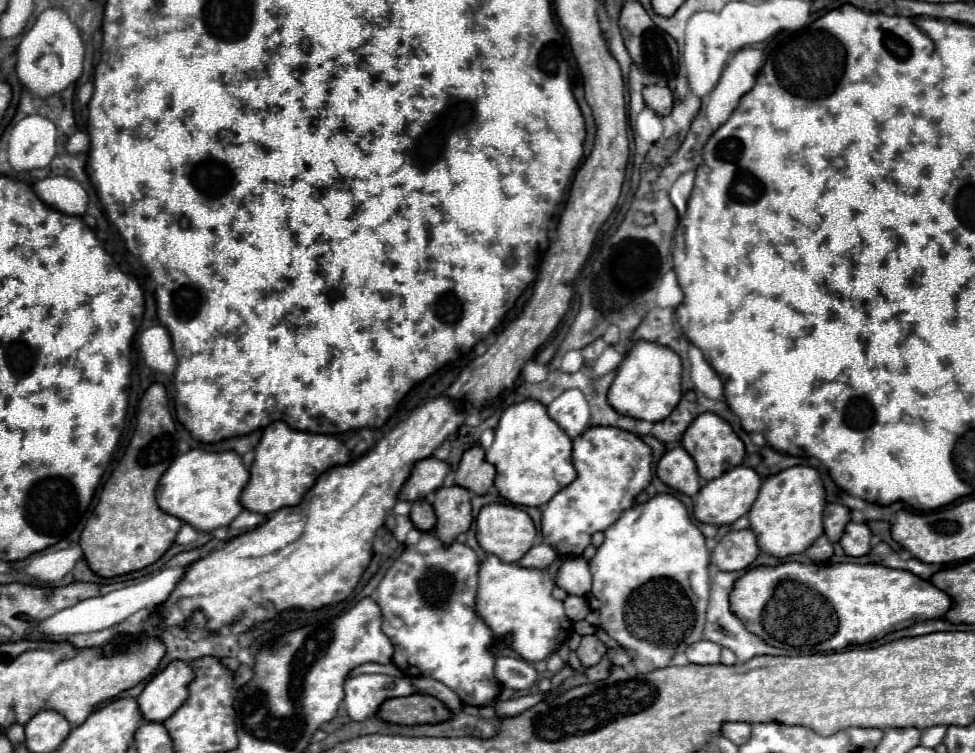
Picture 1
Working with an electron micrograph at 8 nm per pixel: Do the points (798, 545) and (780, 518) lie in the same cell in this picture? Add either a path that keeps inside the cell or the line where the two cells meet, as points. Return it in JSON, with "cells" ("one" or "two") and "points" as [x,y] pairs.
{"cells":"one","points":[[791,527]]}

